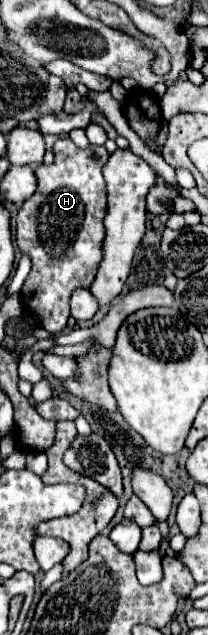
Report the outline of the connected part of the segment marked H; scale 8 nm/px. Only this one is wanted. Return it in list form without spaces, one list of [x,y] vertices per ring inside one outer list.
[[[69,136],[53,144],[53,164],[35,170],[37,190],[23,202],[17,214],[17,246],[31,256],[31,272],[21,288],[23,312],[37,318],[49,334],[67,328],[69,298],[77,288],[91,286],[101,262],[101,242],[105,238],[105,180],[101,174],[109,158],[105,146],[77,148]]]

